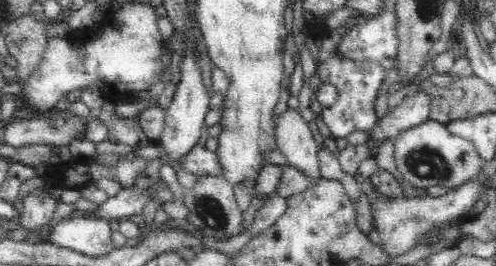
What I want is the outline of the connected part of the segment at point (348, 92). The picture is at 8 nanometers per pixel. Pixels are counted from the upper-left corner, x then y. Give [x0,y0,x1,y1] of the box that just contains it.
[319,52,386,139]

